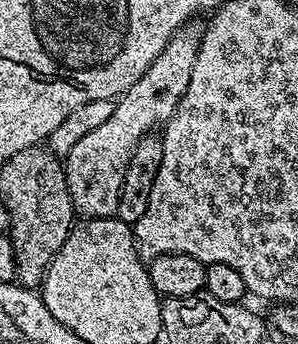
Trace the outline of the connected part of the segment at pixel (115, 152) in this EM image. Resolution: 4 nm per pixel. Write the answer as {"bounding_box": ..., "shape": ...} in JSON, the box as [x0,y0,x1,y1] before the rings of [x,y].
{"bounding_box":[62,22,205,217],"shape":[[[200,22],[183,24],[166,42],[162,54],[154,58],[150,70],[130,90],[114,103],[114,114],[90,130],[86,138],[81,138],[63,157],[62,163],[66,174],[66,186],[70,190],[72,207],[81,217],[115,217],[120,201],[120,187],[126,178],[126,166],[130,162],[130,154],[138,142],[149,135],[150,130],[159,129],[167,124],[174,114],[178,102],[182,102],[182,94],[186,94],[186,86],[190,86],[190,78],[194,71],[194,58],[200,49],[204,37],[205,25]]]}

